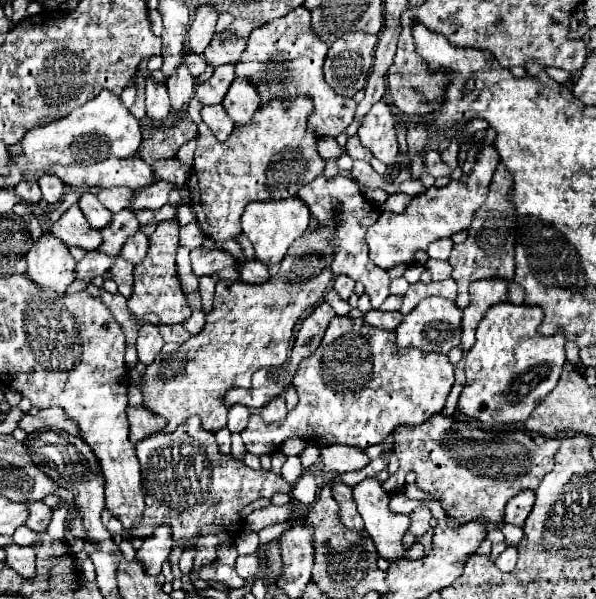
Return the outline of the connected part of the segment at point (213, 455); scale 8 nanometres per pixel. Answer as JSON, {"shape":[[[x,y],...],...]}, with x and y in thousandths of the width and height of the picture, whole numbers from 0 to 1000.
{"shape":[[[329,696],[326,703],[309,703],[292,723],[272,720],[272,723],[252,726],[248,733],[228,743],[228,753],[232,753],[232,770],[238,780],[238,816],[242,816],[242,833],[245,833],[242,856],[262,856],[262,860],[272,856],[272,870],[282,870],[289,876],[289,900],[309,903],[315,907],[315,917],[329,920],[326,955],[322,950],[329,965],[334,965],[332,953],[342,940],[352,940],[356,933],[362,933],[366,910],[399,893],[406,846],[413,846],[416,840],[426,840],[436,830],[456,830],[463,820],[473,820],[473,823],[490,820],[490,810],[477,803],[470,793],[456,786],[419,783],[406,770],[393,766],[389,760],[369,756],[359,723],[342,720],[342,713],[336,713],[336,699]]]}

